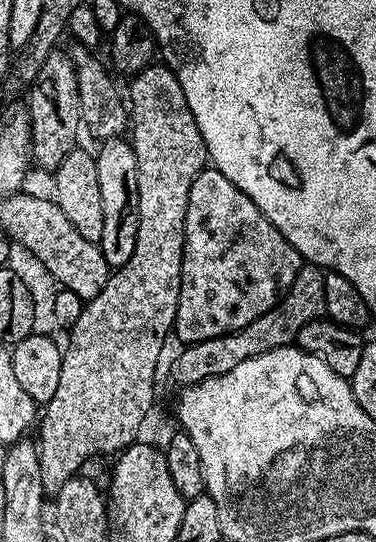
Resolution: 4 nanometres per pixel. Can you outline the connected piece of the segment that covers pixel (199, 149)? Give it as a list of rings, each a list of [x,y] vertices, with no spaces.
[[[152,62],[130,77],[129,84],[129,139],[137,154],[137,246],[133,246],[129,262],[112,271],[105,282],[105,290],[84,303],[81,316],[69,329],[71,337],[67,344],[65,340],[61,379],[53,398],[42,409],[37,424],[41,486],[51,498],[65,482],[80,475],[79,467],[86,462],[87,456],[99,456],[102,452],[119,454],[140,439],[139,431],[155,400],[155,371],[163,356],[163,343],[175,327],[181,294],[183,231],[189,186],[193,186],[197,174],[209,164],[205,138],[201,138],[197,118],[193,118],[185,90],[181,90],[181,82],[177,82],[173,70],[166,63]]]

